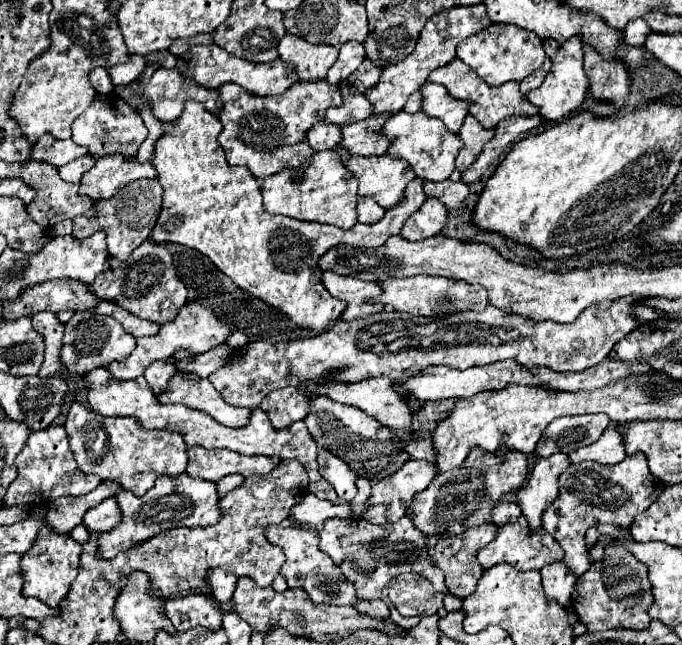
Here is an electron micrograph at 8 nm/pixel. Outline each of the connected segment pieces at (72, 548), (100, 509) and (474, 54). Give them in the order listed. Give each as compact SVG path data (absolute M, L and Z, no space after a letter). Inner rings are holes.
M42 527L38 531L36 543L30 549L30 553L26 553L20 559L20 569L24 575L24 585L22 585L22 595L34 595L36 599L40 599L42 603L50 605L52 609L60 607L60 601L66 597L70 583L76 579L78 575L78 561L80 561L80 553L82 553L82 545L78 545L70 535L60 535L54 533L50 527ZM62 541L68 541L68 547L64 549Z
M106 499L102 501L98 507L90 509L86 515L84 515L84 525L88 531L96 531L96 533L102 533L102 531L110 531L114 529L118 523L122 521L122 513L116 505L114 499Z
M490 23L488 29L484 29L482 33L476 33L474 37L462 41L462 45L458 45L456 49L456 55L466 65L476 69L478 77L488 81L488 85L492 87L504 85L508 81L522 81L544 63L542 39L536 33L518 29L514 25L498 25L498 23Z

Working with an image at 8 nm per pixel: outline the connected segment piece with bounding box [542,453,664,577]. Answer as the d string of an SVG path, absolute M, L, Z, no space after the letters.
M642 453L626 457L616 465L598 465L594 461L584 461L570 465L560 475L560 495L544 511L544 529L560 543L564 549L564 563L574 571L576 577L590 569L590 557L586 555L584 535L590 527L600 523L612 523L628 529L638 513L648 509L662 493L664 483L658 481L648 469L648 461Z

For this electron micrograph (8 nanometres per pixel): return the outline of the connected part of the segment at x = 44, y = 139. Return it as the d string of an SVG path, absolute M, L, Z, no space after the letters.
M42 135L34 145L30 159L50 163L54 167L62 167L78 157L84 157L88 153L86 147L76 145L72 139L54 139L52 135Z

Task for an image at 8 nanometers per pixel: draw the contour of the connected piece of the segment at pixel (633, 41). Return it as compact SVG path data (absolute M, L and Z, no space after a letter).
M634 19L624 29L624 35L626 35L626 43L628 45L644 45L646 37L650 35L650 27L646 25L644 19Z

